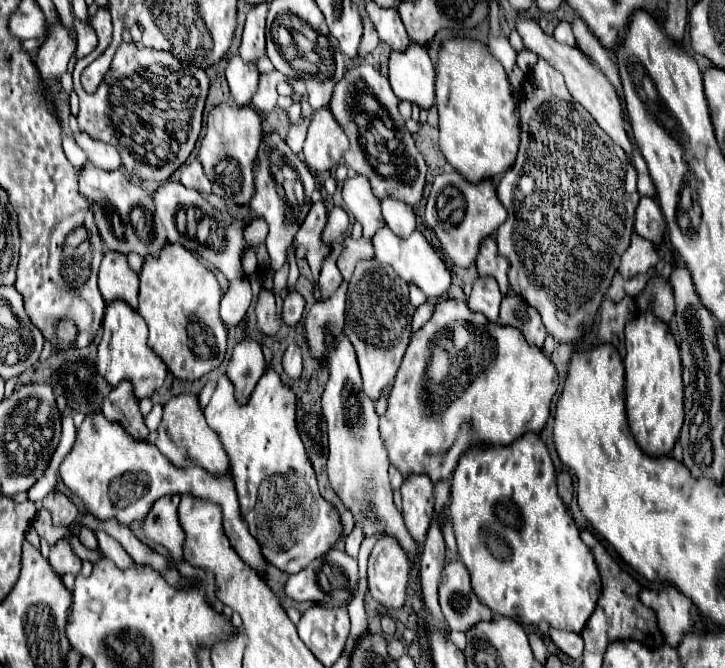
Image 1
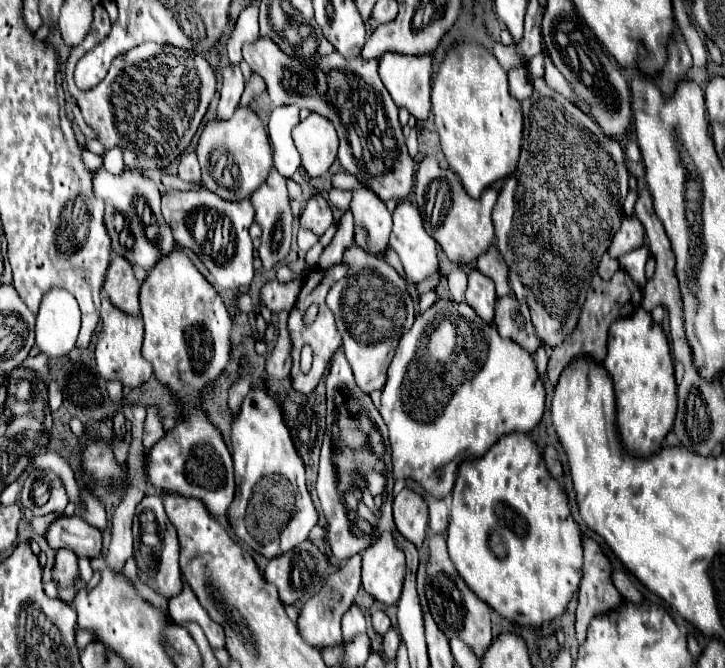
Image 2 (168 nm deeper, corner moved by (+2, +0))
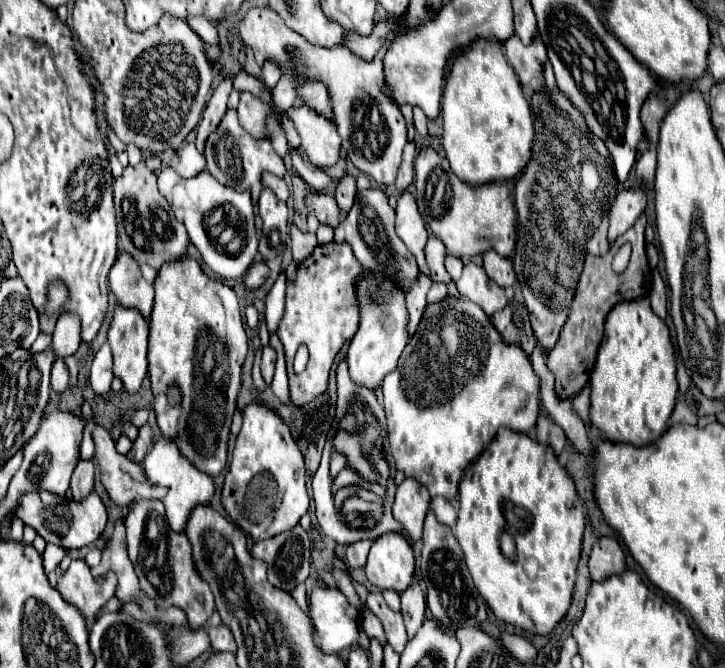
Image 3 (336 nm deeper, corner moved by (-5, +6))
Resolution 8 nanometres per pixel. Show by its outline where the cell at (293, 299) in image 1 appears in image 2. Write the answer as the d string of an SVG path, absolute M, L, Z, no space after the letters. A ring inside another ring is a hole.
M267 281L263 287L261 287L261 303L277 313L281 309L287 309L291 311L291 307L295 305L297 301L297 295L299 295L299 289L301 289L301 281L291 281L291 283L279 283L279 281Z

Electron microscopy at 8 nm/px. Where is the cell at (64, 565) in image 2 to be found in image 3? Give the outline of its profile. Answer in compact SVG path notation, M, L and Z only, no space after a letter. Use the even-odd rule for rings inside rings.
M76 559L70 563L70 567L58 577L58 587L56 587L66 601L78 607L84 617L96 617L98 611L106 605L110 597L114 597L116 591L116 577L110 573L104 583L98 583L90 567L86 565L84 559Z

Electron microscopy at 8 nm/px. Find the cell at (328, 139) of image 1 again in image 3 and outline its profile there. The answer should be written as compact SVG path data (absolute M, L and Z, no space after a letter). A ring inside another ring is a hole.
M308 105L286 111L302 143L300 149L316 167L332 167L340 159L340 135L332 119L320 115Z

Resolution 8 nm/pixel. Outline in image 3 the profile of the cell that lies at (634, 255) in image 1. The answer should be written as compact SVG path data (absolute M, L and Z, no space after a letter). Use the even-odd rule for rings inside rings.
M626 189L620 191L614 205L610 207L610 229L608 239L614 243L620 235L624 235L644 213L646 209L646 193L644 189Z

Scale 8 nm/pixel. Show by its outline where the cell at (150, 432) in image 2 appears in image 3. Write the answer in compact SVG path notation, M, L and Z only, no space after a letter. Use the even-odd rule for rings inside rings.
M142 425L140 435L136 437L136 441L132 445L132 451L128 453L128 459L136 461L136 463L142 463L142 459L146 457L146 453L150 451L152 445L154 445L154 431L152 431L150 425Z

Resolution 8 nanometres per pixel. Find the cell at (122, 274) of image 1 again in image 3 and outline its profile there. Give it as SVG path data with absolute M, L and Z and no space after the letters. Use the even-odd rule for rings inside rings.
M122 251L118 255L114 267L110 269L108 281L110 281L108 285L110 285L112 293L116 295L116 301L122 307L138 309L146 319L150 317L152 305L154 305L154 289L142 277L140 267L134 261L134 257L130 257L128 253Z

